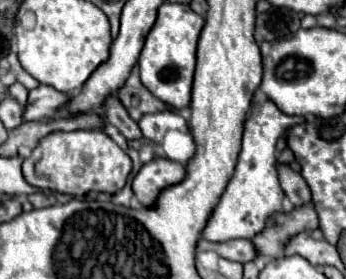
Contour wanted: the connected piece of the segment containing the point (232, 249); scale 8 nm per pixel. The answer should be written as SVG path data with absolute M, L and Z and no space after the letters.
M199 239L197 249L199 251L213 249L221 257L231 259L231 261L239 261L239 263L253 261L259 255L259 253L255 253L255 243L251 239L235 239L235 241L227 241L227 243L209 243L205 239Z

